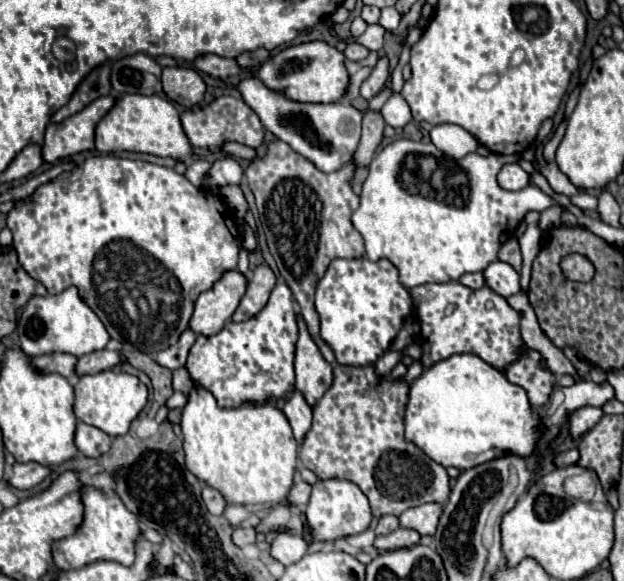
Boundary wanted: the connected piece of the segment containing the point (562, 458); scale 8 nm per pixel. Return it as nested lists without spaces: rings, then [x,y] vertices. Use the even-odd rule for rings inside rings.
[[[572,448],[565,452],[560,452],[554,459],[554,463],[558,468],[566,467],[570,464],[578,462],[580,454],[578,448]]]

